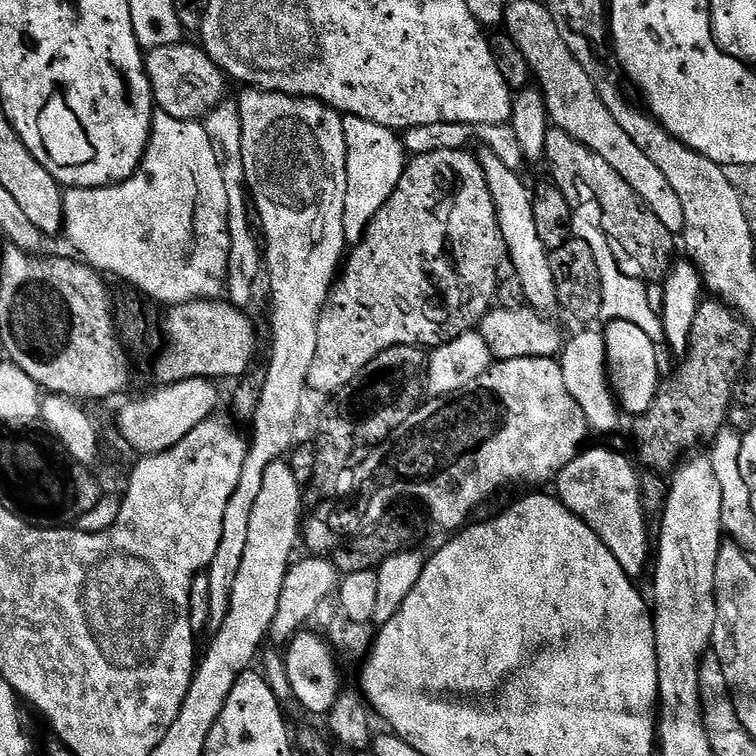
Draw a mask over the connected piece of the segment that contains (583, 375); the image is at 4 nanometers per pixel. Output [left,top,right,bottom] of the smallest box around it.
[559,328,621,433]

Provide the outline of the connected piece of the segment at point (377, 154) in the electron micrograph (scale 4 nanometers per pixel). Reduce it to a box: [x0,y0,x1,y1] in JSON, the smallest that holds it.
[342,116,406,245]

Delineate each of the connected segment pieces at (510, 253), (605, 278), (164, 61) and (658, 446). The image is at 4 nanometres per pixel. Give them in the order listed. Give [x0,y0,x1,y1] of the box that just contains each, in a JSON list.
[[478,147,557,314],[572,210,665,346],[146,43,226,122],[632,298,754,474]]

